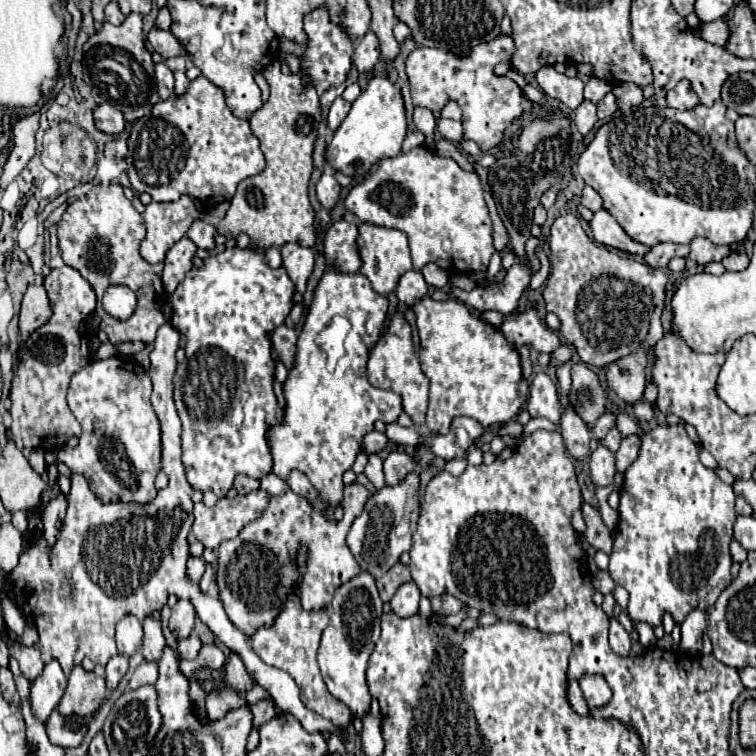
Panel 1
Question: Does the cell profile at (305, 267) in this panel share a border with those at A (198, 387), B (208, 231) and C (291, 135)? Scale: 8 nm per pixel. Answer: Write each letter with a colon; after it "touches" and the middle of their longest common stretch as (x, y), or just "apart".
A: touches (289, 277)
B: apart
C: touches (298, 243)

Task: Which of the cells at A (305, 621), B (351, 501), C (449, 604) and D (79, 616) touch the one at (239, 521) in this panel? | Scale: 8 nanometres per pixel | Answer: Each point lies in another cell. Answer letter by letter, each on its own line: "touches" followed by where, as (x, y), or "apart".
A: apart
B: touches (246, 525)
C: apart
D: touches (193, 517)

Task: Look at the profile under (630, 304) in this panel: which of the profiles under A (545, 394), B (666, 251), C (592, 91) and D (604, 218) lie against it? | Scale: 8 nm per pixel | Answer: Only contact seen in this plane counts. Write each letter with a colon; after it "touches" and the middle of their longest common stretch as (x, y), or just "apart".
A: apart
B: touches (652, 266)
C: apart
D: touches (614, 248)

